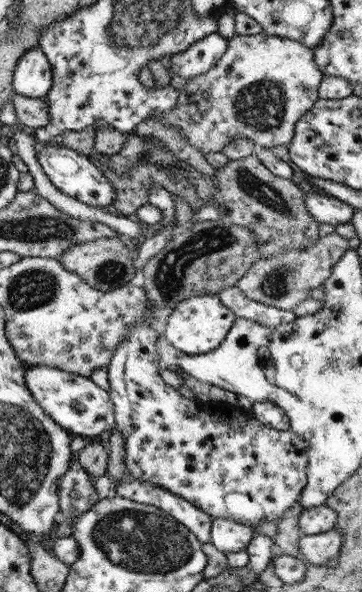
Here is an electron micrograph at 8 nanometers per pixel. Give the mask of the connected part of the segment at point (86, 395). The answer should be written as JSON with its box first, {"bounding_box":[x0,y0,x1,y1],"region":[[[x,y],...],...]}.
{"bounding_box":[23,366,114,436],"region":[[[27,366],[23,381],[45,415],[72,436],[105,436],[114,425],[113,404],[108,393],[87,377],[54,367]]]}

